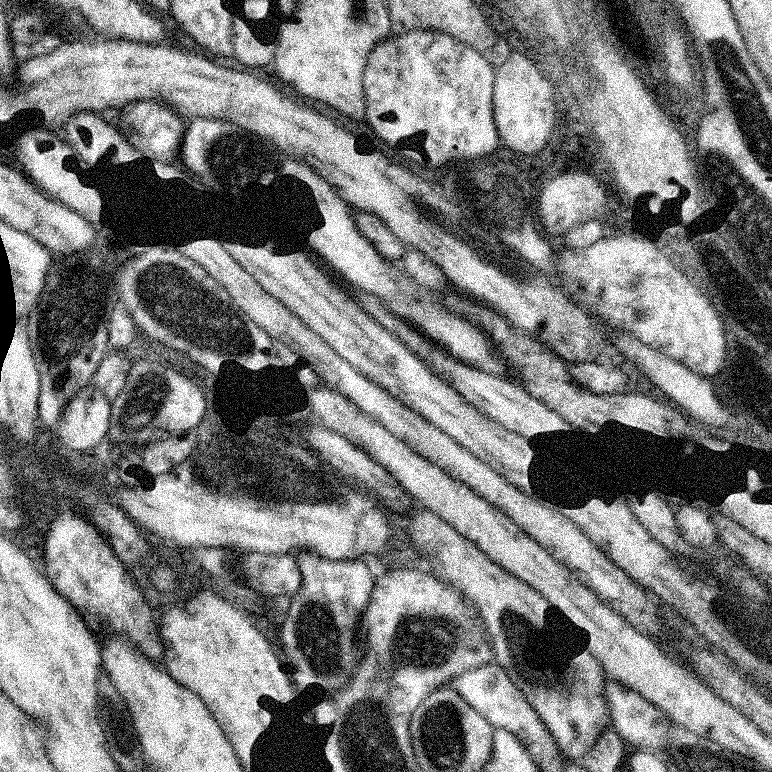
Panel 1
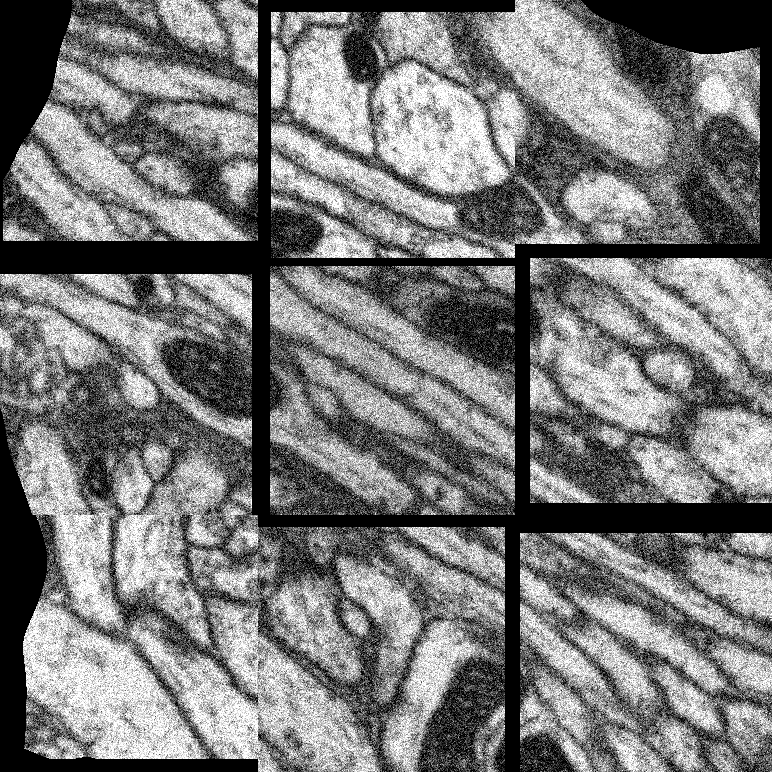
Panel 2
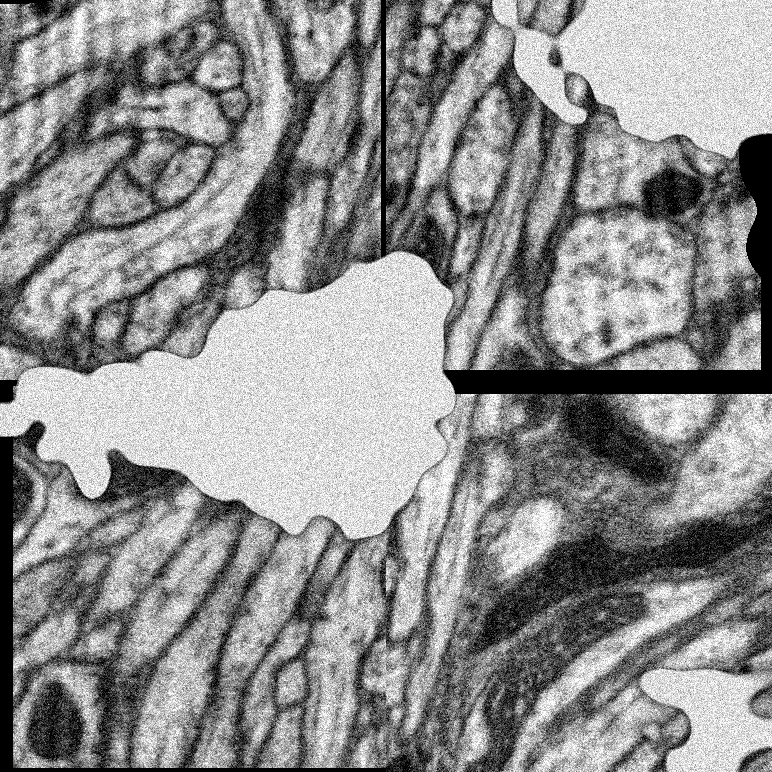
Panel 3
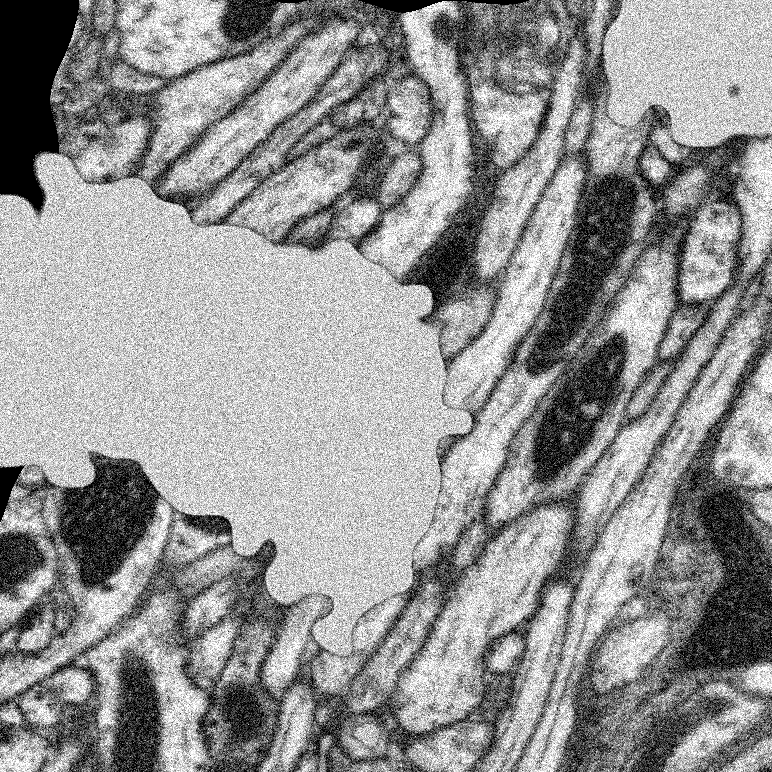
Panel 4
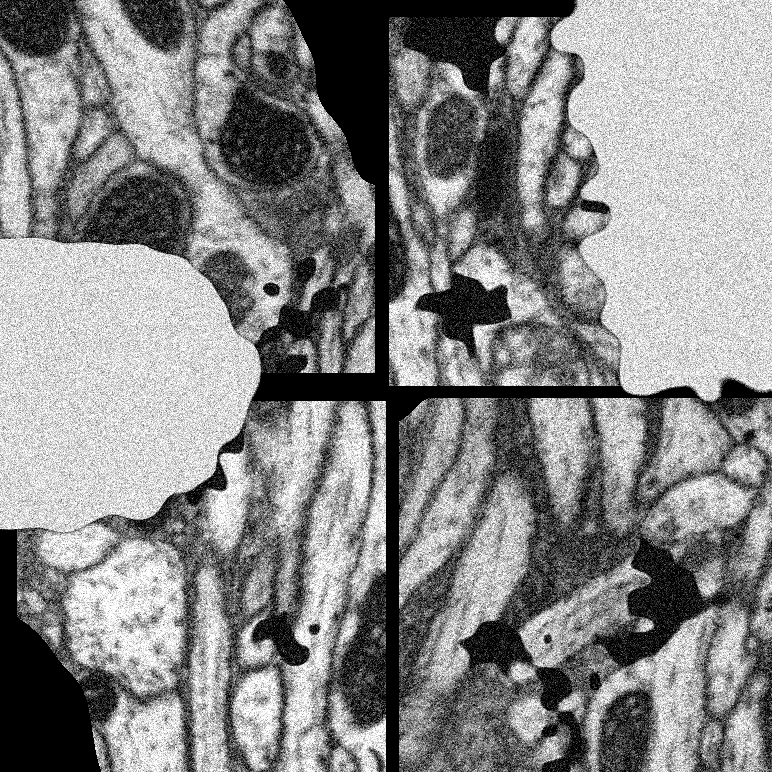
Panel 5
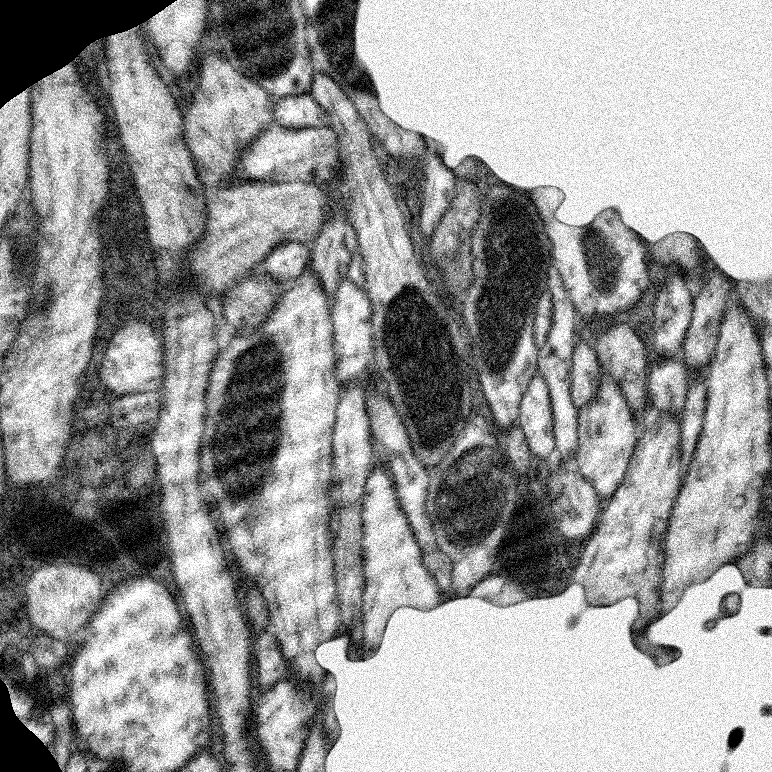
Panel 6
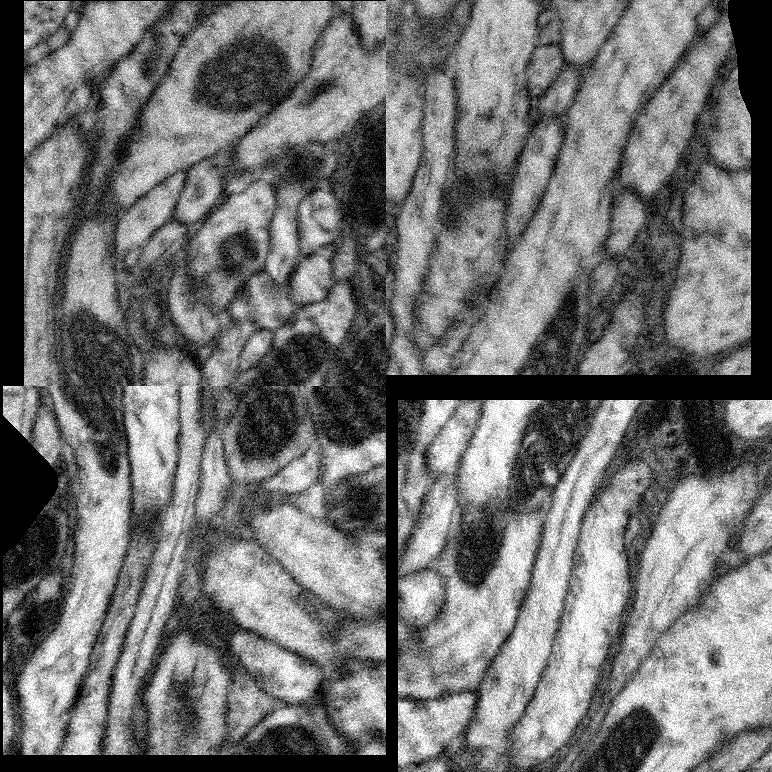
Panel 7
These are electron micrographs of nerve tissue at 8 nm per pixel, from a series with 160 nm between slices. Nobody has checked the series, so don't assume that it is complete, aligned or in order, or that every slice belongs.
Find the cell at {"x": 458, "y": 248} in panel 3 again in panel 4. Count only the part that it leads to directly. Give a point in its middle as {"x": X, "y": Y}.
{"x": 686, "y": 321}

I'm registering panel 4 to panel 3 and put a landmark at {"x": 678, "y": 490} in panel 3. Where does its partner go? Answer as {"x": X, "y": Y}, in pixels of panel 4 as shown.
{"x": 770, "y": 587}

